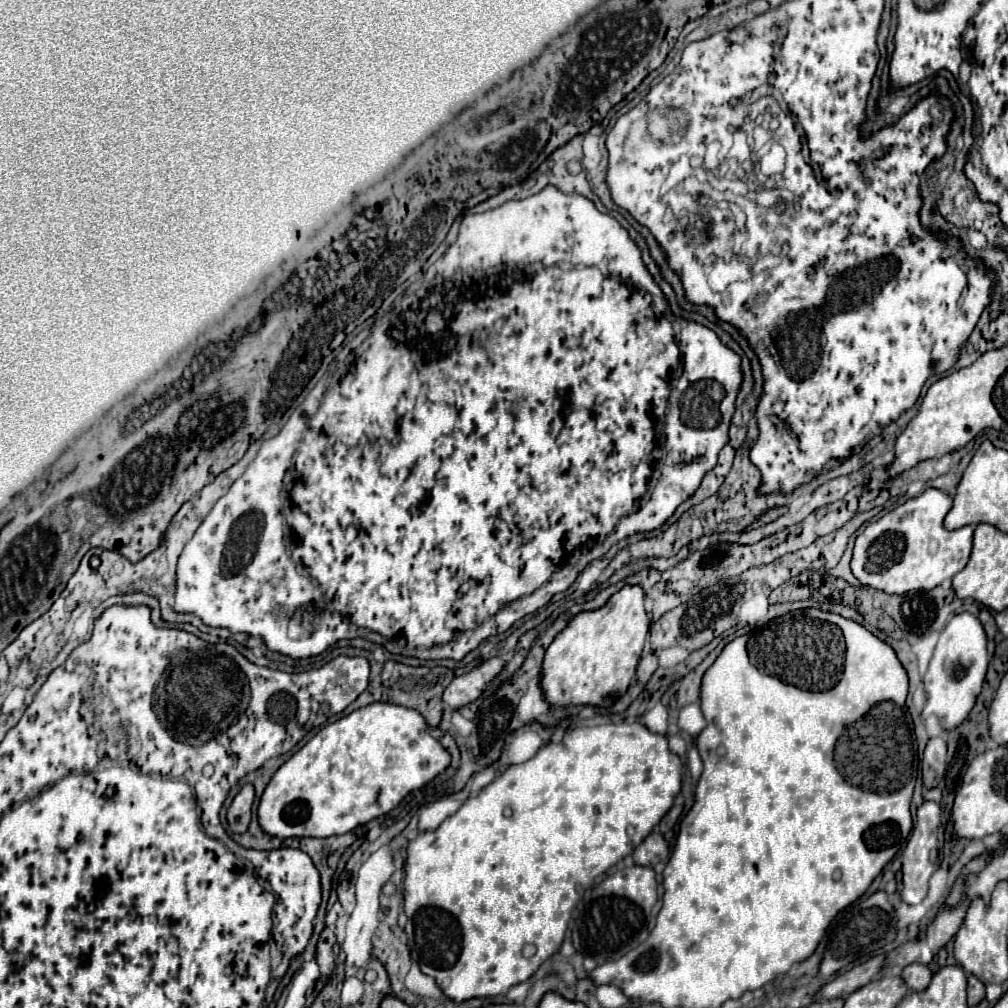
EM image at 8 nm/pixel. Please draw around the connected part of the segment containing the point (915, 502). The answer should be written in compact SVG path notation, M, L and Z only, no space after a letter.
M927 488L921 496L907 500L889 514L875 522L857 536L851 570L853 576L887 594L905 594L909 590L931 590L945 578L953 578L965 568L971 554L973 526L959 530L945 530L943 518L951 510L953 498L941 490Z

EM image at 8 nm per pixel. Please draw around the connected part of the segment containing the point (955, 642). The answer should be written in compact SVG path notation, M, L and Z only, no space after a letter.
M961 612L949 620L945 630L939 634L939 642L935 646L929 670L925 672L923 684L927 690L927 704L923 708L923 716L935 714L945 730L959 726L971 712L977 694L981 692L981 684L987 672L987 636L983 632L981 622L971 612Z

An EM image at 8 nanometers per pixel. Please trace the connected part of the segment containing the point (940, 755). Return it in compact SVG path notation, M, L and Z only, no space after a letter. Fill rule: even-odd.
M931 738L925 756L923 756L923 784L927 788L937 786L945 772L945 740L943 738Z

